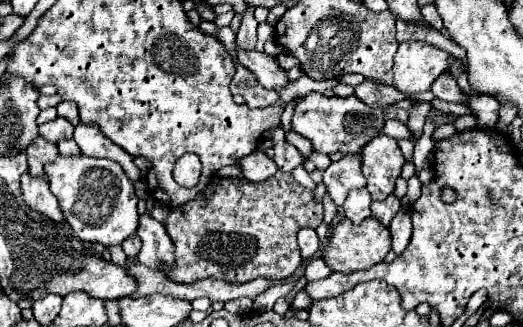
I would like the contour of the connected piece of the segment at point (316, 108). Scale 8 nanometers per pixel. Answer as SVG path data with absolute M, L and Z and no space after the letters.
M310 93L296 103L296 111L292 117L292 131L314 141L314 149L318 153L360 153L364 145L382 133L386 123L384 111L378 107L368 107L360 99L352 97L324 97L322 93Z

